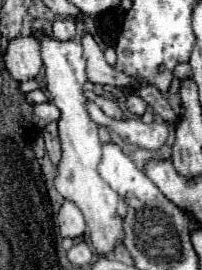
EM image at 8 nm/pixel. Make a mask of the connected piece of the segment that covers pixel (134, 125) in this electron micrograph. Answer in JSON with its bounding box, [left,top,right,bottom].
[87,103,169,151]

